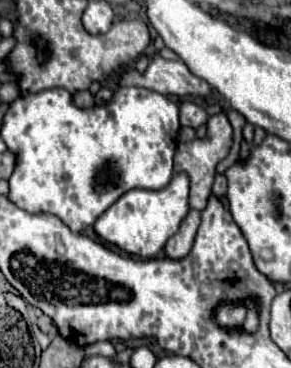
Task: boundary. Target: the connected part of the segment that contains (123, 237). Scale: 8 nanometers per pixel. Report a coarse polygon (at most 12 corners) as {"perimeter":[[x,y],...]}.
{"perimeter":[[190,178],[134,188],[94,224],[106,242],[156,258],[188,216]]}

